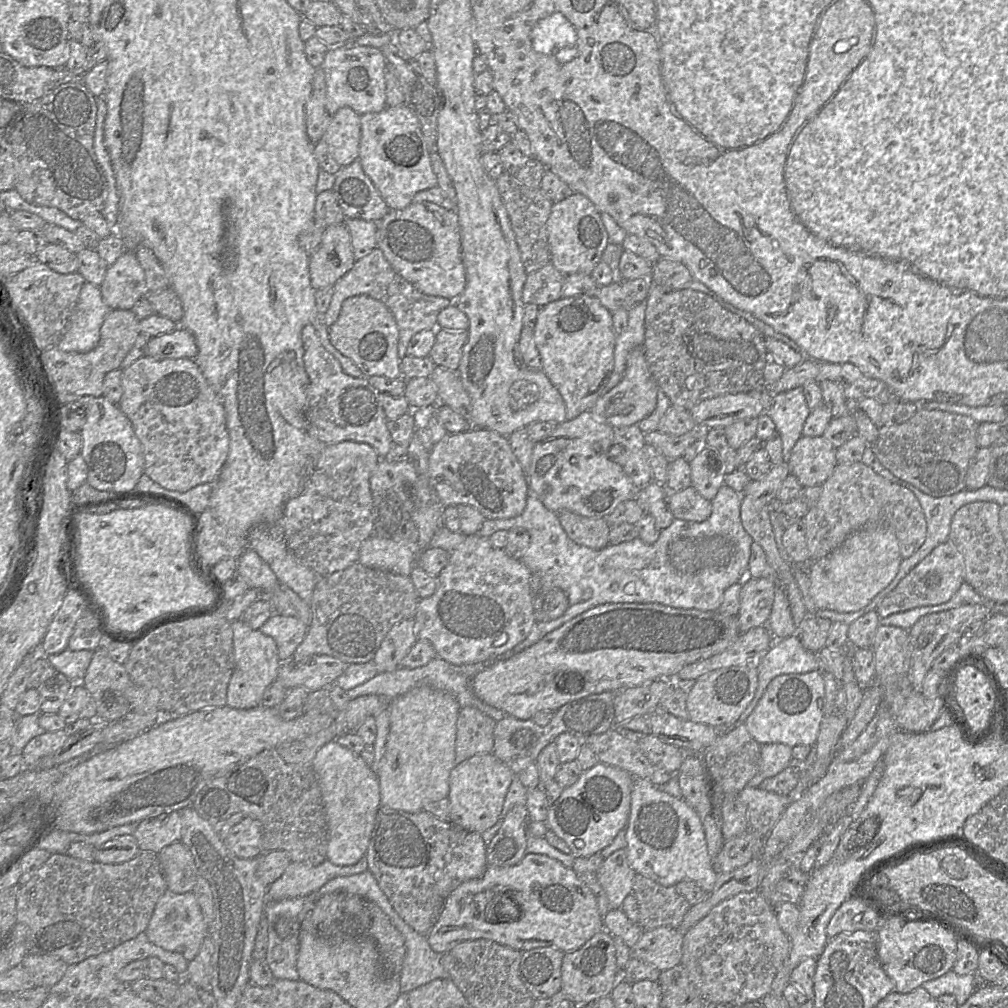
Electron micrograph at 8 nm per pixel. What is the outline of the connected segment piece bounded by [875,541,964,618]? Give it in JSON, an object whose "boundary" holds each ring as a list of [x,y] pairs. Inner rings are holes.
{"boundary":[[[946,541],[935,547],[889,592],[875,610],[880,618],[922,606],[949,601],[964,582],[964,563],[955,546]]]}

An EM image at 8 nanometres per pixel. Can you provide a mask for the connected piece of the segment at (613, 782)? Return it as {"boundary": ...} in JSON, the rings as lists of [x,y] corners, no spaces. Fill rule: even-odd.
{"boundary":[[[598,762],[591,769],[582,772],[576,783],[564,788],[560,797],[549,807],[546,824],[569,846],[574,858],[600,853],[626,828],[633,779],[634,777],[623,769]],[[578,839],[584,842],[582,849],[575,845]]]}

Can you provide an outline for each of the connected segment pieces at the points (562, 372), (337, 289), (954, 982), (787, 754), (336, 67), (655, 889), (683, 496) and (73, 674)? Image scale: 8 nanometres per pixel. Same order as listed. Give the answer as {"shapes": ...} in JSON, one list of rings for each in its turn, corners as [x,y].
{"shapes":[[[[575,295],[560,298],[539,308],[534,327],[534,340],[542,360],[542,370],[563,397],[566,419],[573,420],[585,411],[591,411],[604,393],[614,368],[616,333],[612,313],[595,296]]],[[[374,248],[367,256],[356,260],[352,268],[333,286],[334,293],[325,312],[323,321],[331,326],[338,318],[345,299],[356,295],[367,295],[382,302],[392,313],[399,330],[398,355],[403,358],[410,339],[416,333],[437,328],[437,317],[440,311],[454,303],[453,300],[440,296],[432,296],[419,291],[414,285],[399,275],[385,258],[380,248]]],[[[953,969],[944,975],[924,982],[923,987],[937,999],[943,994],[955,996],[959,1006],[963,1005],[980,985],[978,973],[959,975]]],[[[783,743],[761,745],[761,766],[758,773],[751,778],[746,786],[759,787],[766,778],[773,777],[789,766],[792,759],[792,747]]],[[[330,47],[321,64],[325,73],[328,114],[333,116],[342,107],[349,107],[359,115],[378,113],[386,108],[386,64],[383,53],[375,47]]],[[[638,873],[634,876],[632,895],[638,902],[638,925],[643,931],[661,926],[677,929],[691,908],[675,886],[665,887]]],[[[693,486],[670,492],[669,506],[676,519],[703,522],[713,509],[712,502],[704,498]]],[[[66,648],[60,653],[45,656],[57,672],[65,675],[73,683],[79,683],[91,662],[93,651],[73,651]]]]}

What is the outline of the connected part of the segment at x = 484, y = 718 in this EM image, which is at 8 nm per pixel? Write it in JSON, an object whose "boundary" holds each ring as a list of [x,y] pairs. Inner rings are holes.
{"boundary":[[[474,707],[461,708],[456,722],[455,765],[477,754],[492,753],[497,721]]]}

